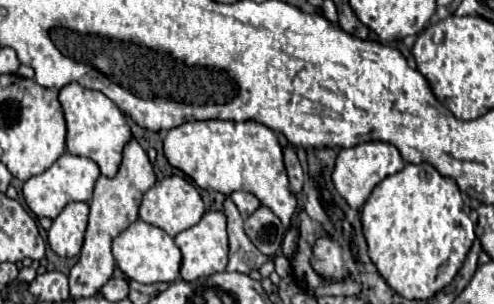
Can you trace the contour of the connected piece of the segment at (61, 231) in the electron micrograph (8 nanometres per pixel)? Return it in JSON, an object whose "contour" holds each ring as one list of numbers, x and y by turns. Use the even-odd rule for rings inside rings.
{"contour":[[69,202,49,228,49,246,63,258,73,258,81,252,87,228,89,206,83,202]]}

